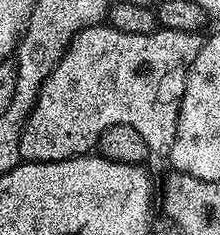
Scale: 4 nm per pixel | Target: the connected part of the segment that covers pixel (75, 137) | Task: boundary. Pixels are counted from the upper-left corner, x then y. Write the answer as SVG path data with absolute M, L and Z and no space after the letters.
M106 24L77 32L53 72L49 72L29 116L23 121L23 131L19 137L20 159L24 162L56 162L80 158L98 147L99 137L105 128L113 128L117 124L134 128L145 139L152 155L170 155L177 136L179 102L185 92L185 80L193 60L197 60L197 52L201 52L203 39L204 35L199 32L162 28L145 36L133 36L129 32L117 32L117 28Z

